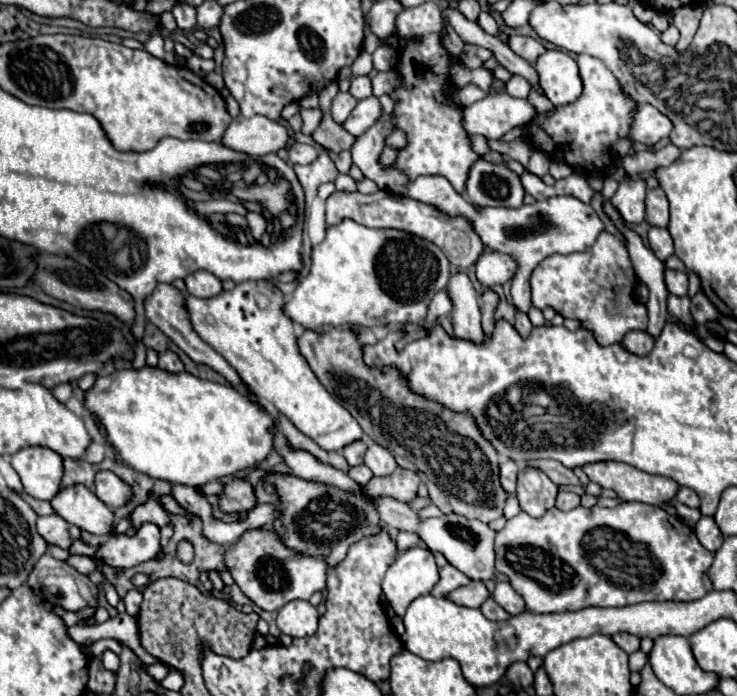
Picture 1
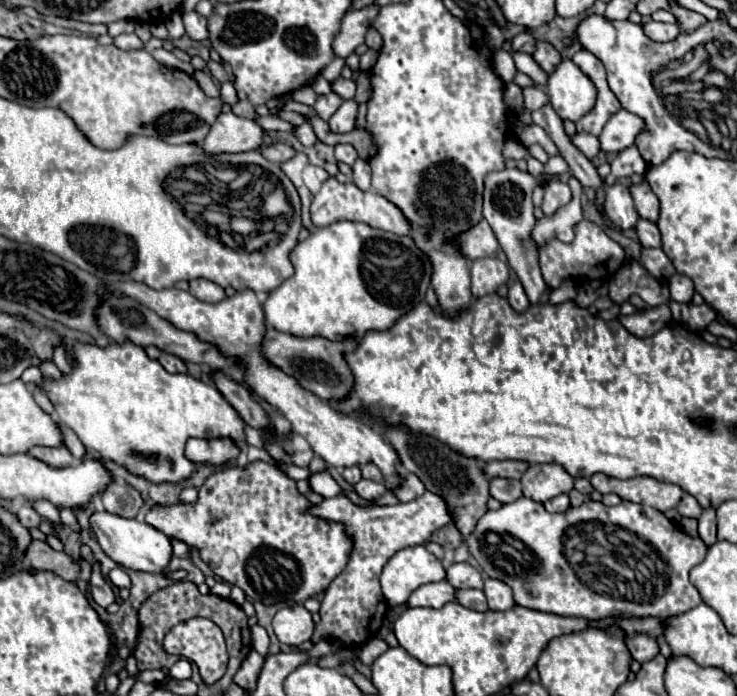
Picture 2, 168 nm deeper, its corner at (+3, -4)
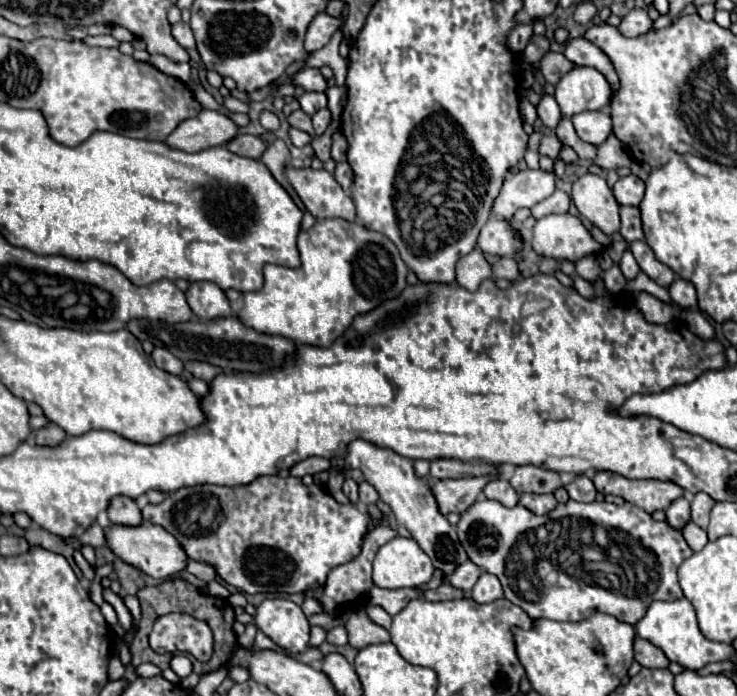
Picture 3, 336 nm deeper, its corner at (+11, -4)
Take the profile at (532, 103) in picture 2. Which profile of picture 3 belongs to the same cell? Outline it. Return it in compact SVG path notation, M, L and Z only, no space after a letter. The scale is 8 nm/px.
M541 95L541 101L537 103L537 115L549 129L555 129L561 121L561 109L551 95Z

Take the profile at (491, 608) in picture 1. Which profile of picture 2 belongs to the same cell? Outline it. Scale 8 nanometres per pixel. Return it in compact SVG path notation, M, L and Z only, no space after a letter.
M455 589L455 593L457 593L457 601L463 607L469 607L475 611L487 611L489 609L485 593L479 589Z

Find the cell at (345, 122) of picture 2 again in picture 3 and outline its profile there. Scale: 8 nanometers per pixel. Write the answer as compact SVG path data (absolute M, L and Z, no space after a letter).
M321 109L321 111L317 111L311 119L313 119L315 133L321 135L321 133L325 133L325 129L327 129L329 123L331 123L331 111L329 111L329 109Z

